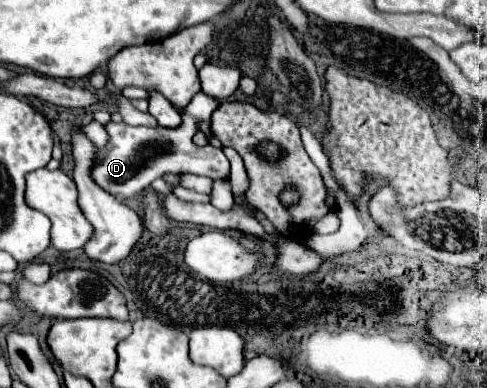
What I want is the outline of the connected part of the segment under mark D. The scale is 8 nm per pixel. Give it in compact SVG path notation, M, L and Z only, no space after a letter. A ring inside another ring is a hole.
M196 94L192 102L184 108L182 114L182 126L178 128L146 128L146 126L130 126L126 122L106 122L104 128L108 132L106 146L96 150L96 166L92 168L92 180L110 194L116 194L118 200L130 198L140 194L140 190L146 190L156 178L164 176L166 172L190 172L208 176L212 180L228 178L230 176L230 164L228 158L220 150L210 144L206 146L194 146L192 136L196 134L196 124L200 120L210 120L212 112L218 108L218 100L206 94Z

